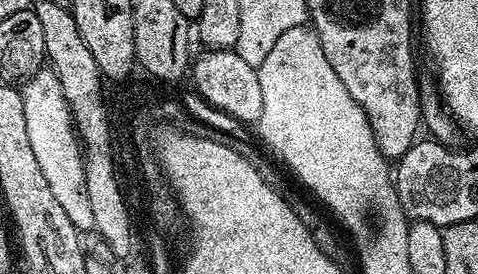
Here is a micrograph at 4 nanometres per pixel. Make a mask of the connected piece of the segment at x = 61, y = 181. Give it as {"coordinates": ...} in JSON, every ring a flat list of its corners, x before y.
{"coordinates":[[44,68,27,79,21,93,25,108,25,132,29,132,29,148,33,148,33,157,37,159,37,165,41,167,41,173,44,174,49,189,53,191,57,204,61,204,61,212,69,216,76,231,94,231,92,205,89,204,89,192,86,191,84,151,76,134,61,81,53,69]]}

